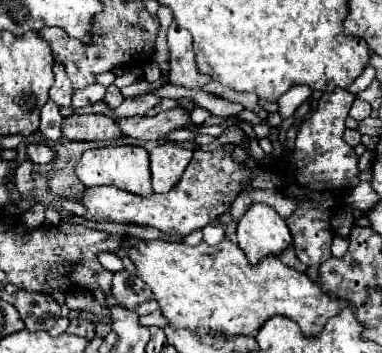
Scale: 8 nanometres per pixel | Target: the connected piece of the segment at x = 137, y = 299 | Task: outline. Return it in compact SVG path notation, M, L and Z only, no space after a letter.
M125 270L115 272L113 276L113 296L119 300L119 304L137 312L139 316L151 314L159 308L151 288L147 288L147 284L143 284L139 276Z

